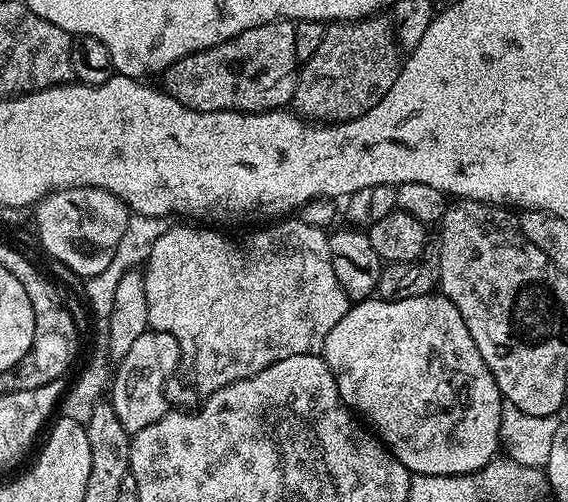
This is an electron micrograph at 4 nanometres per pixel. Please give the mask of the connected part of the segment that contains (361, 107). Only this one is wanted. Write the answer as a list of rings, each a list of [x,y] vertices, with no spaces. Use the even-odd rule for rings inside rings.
[[[385,16],[356,18],[354,22],[335,22],[326,29],[323,45],[299,70],[291,106],[302,118],[318,124],[350,122],[371,112],[371,108],[375,108],[375,104],[379,104],[379,100],[383,100],[383,96],[391,92],[391,84],[395,84],[401,71],[402,59],[397,58],[399,47],[393,32],[392,21],[388,17],[381,17]]]

